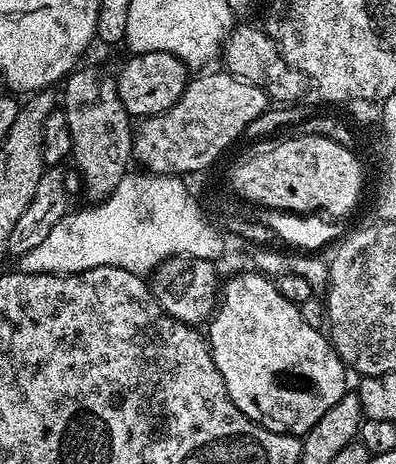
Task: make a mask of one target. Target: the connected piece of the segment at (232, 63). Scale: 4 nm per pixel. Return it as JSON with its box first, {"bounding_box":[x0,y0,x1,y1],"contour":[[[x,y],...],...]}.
{"bounding_box":[221,23,309,106],"contour":[[[236,23],[227,35],[227,41],[223,43],[221,60],[227,63],[224,65],[231,75],[247,80],[261,89],[267,95],[268,101],[278,102],[283,106],[302,101],[303,91],[309,88],[307,77],[293,66],[289,66],[289,62],[285,62],[281,50],[275,45],[273,38],[267,36],[262,27],[254,28],[251,24]]]}

